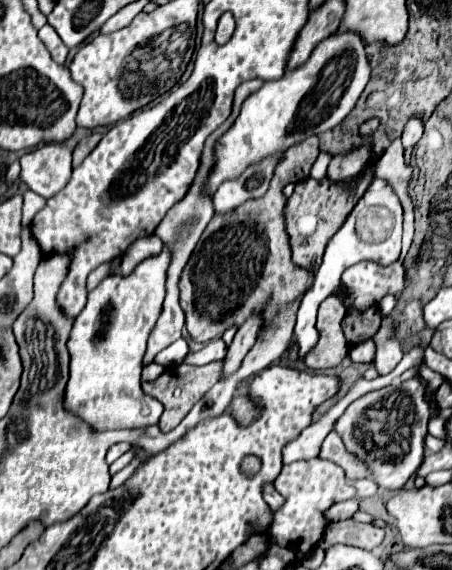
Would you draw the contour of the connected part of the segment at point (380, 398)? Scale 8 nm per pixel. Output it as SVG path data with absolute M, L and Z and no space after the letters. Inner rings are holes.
M412 378L406 382L394 382L388 388L368 392L362 398L354 400L344 410L334 430L344 440L346 450L350 450L350 454L358 454L358 458L366 462L380 488L400 490L424 460L428 420L430 408L424 400L424 386ZM396 412L404 412L406 416L396 418Z

